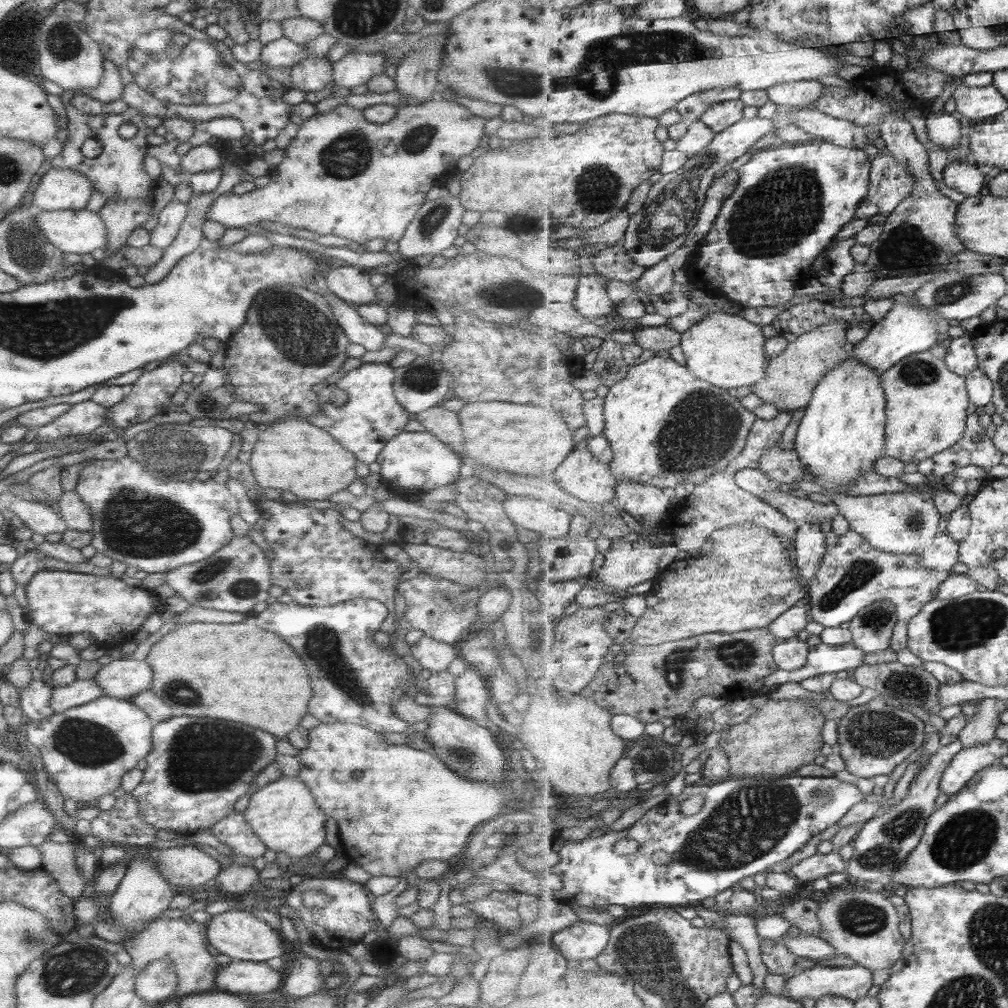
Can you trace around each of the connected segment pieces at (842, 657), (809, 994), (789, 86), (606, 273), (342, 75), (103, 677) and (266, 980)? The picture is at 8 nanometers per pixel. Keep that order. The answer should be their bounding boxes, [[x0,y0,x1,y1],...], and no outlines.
[[757,642,865,693],[779,963,873,1001],[766,80,825,108],[595,246,648,284],[332,51,386,91],[91,656,152,700],[214,960,281,994]]

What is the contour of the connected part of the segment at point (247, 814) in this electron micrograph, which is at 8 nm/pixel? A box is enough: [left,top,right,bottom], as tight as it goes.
[241,777,326,861]

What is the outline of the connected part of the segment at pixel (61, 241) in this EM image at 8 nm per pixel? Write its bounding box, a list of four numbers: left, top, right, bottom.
[35,209,107,254]

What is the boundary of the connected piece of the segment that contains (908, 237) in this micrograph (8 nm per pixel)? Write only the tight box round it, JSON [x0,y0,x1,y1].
[867,114,967,279]

